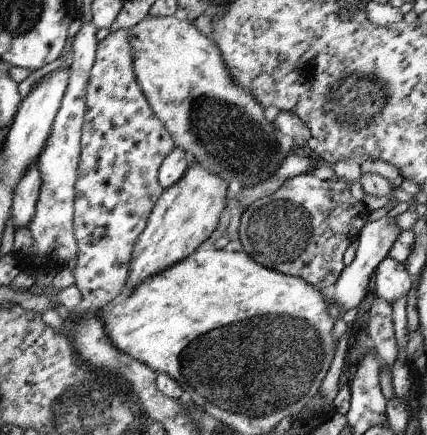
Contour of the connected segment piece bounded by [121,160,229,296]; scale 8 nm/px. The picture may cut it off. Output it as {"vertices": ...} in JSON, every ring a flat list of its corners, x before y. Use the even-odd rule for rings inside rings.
{"vertices":[[193,160,190,161,186,174,172,188,164,190,164,193,154,204,146,227,136,240,132,258,130,258,130,264,128,264,128,280,124,284,125,292,121,296,134,292,134,288,144,284,144,280,164,272,166,268,172,268,174,264,186,260,188,256,191,256,191,254,201,248,201,245,217,230,222,216,226,213,226,192,228,192,228,188,229,184,220,179,220,176,208,172,202,164,193,162]]}

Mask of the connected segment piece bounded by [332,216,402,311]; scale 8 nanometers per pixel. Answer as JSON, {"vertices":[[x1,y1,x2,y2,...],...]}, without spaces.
{"vertices":[[384,216,376,222,367,222,362,228,358,240,358,248,356,250,356,257,350,260,352,264,348,264,334,284,334,296,332,296,333,304,338,306,338,309,344,308,346,311,352,310,360,305,362,300,366,297,368,291,368,283,372,274,376,272,376,268,387,258,390,250,392,250,398,236,400,236,400,226,396,224,396,218]]}

